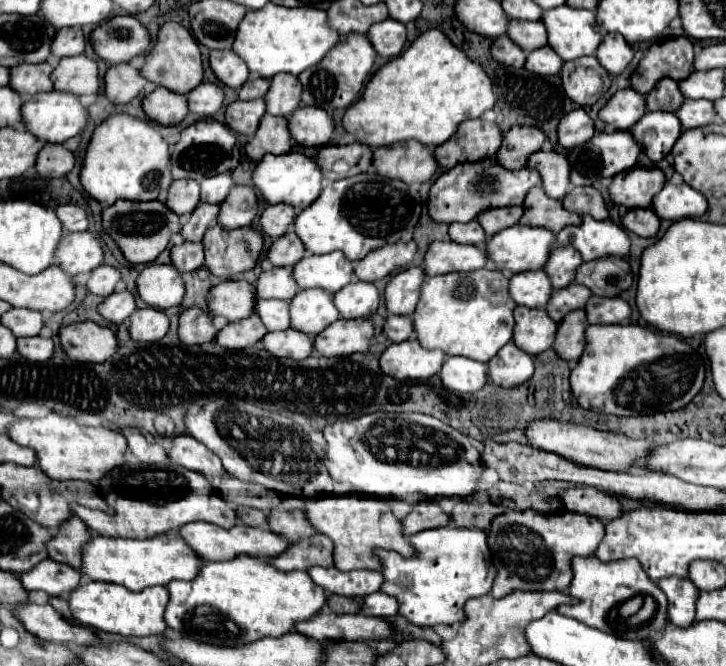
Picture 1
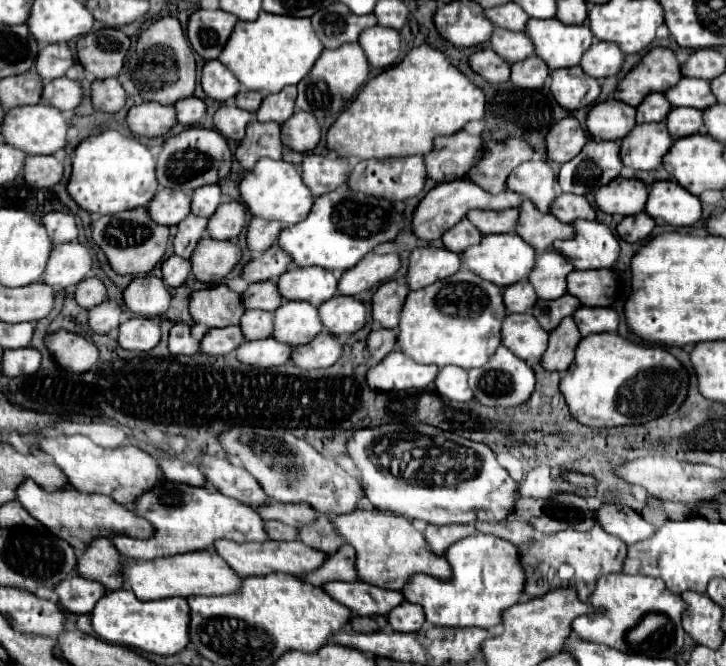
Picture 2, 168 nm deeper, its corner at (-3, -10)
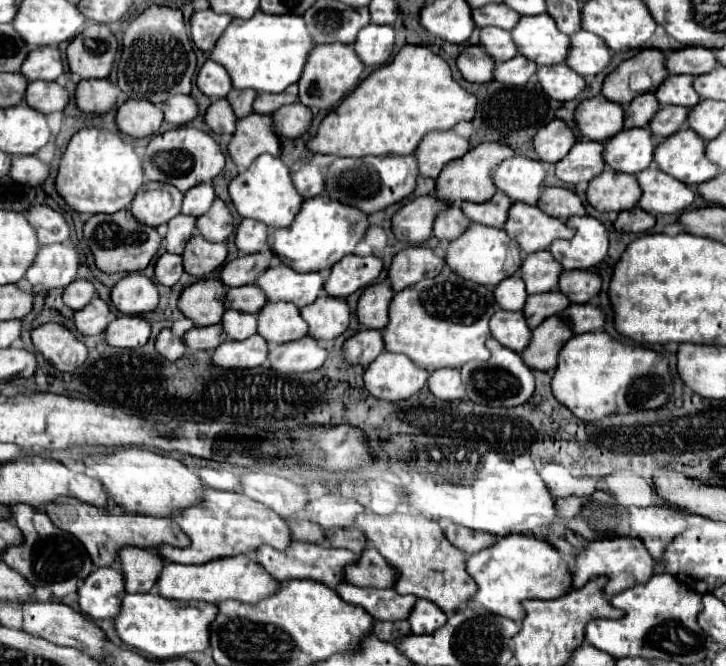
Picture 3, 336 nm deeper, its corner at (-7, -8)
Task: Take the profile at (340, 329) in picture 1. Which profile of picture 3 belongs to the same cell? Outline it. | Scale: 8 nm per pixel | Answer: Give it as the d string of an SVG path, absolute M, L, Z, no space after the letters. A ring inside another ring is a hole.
M303 336L301 340L271 346L269 364L281 374L301 374L321 368L327 356L329 352L319 344L319 340L315 340L313 336Z

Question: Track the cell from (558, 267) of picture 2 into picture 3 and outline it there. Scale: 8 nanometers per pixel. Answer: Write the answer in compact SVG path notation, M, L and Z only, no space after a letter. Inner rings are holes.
M549 250L533 252L533 254L525 256L523 266L521 266L521 276L525 280L529 294L557 290L561 272L563 272L561 264L557 264L557 260L553 260L553 254Z

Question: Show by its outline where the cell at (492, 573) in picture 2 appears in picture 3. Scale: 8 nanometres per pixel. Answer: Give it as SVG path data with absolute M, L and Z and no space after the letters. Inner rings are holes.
M513 534L499 538L493 546L467 556L467 572L477 584L475 596L467 604L483 606L487 612L511 620L523 620L523 600L557 598L571 588L567 562L545 540L529 534Z

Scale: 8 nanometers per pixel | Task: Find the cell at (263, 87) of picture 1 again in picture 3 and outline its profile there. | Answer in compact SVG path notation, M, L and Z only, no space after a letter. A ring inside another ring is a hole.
M231 90L227 100L233 104L237 118L245 118L253 112L253 102L257 98L255 90Z

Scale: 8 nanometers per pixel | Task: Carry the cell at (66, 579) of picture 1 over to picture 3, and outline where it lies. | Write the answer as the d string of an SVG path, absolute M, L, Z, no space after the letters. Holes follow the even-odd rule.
M99 568L77 590L79 606L89 618L115 618L125 594L123 576L115 568Z

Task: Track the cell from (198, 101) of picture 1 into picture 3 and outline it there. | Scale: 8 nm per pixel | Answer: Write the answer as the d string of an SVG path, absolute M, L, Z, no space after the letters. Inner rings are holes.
M171 96L169 100L163 102L163 112L165 112L165 122L173 124L173 126L183 126L187 122L191 122L199 108L197 108L197 100L193 96Z

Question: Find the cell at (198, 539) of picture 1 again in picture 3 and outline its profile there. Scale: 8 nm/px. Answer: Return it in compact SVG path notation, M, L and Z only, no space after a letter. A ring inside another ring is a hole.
M291 542L285 550L275 550L271 546L261 546L251 556L257 564L261 564L277 582L287 580L317 580L321 584L327 584L329 588L335 588L339 582L343 582L343 566L347 562L357 560L357 554L343 548L331 548L327 544L307 544L307 542Z

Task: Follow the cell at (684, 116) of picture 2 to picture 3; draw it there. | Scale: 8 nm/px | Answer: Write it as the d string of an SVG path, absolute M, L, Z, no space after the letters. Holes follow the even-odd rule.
M665 108L657 112L657 116L651 120L649 128L657 136L657 140L665 140L667 136L673 136L681 128L685 128L691 108Z

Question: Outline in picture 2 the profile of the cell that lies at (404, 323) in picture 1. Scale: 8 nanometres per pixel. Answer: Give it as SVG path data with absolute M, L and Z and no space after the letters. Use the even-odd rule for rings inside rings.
M377 328L367 336L367 350L375 360L383 360L389 352L395 350L395 340L397 340L395 330Z

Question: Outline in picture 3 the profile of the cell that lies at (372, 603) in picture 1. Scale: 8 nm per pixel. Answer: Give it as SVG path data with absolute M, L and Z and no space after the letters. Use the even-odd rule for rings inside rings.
M419 598L415 602L415 606L413 606L413 612L409 612L407 620L411 624L411 632L413 634L429 634L429 632L441 628L445 624L447 616L433 602Z

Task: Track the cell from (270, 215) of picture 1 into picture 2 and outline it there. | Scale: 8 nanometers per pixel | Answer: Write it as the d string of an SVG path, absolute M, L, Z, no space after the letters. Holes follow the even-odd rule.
M251 218L247 226L247 248L251 252L265 252L269 246L277 242L279 232L281 232L279 222L265 222L261 218Z

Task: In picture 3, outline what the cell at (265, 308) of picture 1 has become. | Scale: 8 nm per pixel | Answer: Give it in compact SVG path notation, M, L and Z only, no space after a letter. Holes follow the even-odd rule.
M229 310L229 312L225 312L221 324L223 324L229 340L245 340L245 338L257 334L257 314Z

